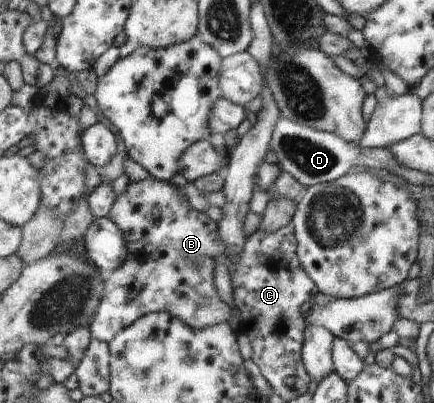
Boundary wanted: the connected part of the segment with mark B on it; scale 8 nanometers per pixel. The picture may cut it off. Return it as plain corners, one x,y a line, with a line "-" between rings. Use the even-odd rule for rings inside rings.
153,177
130,181
127,189
116,196
107,216
123,232
128,254
126,260
113,270
111,277
104,281
105,295
88,325
93,338
109,343
123,328
129,328
149,312
170,313
194,328
225,324
231,319
230,305
217,294
213,277
217,261
226,262
226,243
220,236
218,222
207,212
192,208
184,188

